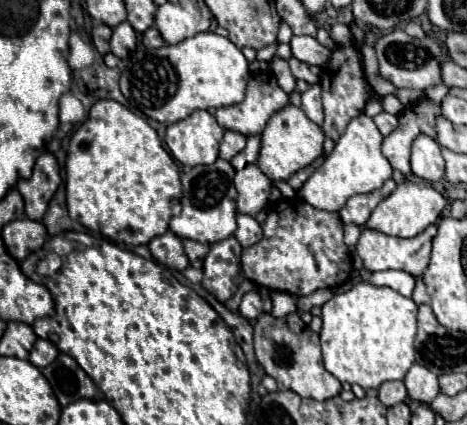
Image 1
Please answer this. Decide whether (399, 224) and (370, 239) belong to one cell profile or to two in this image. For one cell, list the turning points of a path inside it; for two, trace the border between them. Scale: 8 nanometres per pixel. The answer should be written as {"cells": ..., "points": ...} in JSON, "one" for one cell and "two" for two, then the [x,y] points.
{"cells":"two","points":[[365,227],[381,231],[385,235],[411,238],[425,231],[429,225],[438,224]]}

